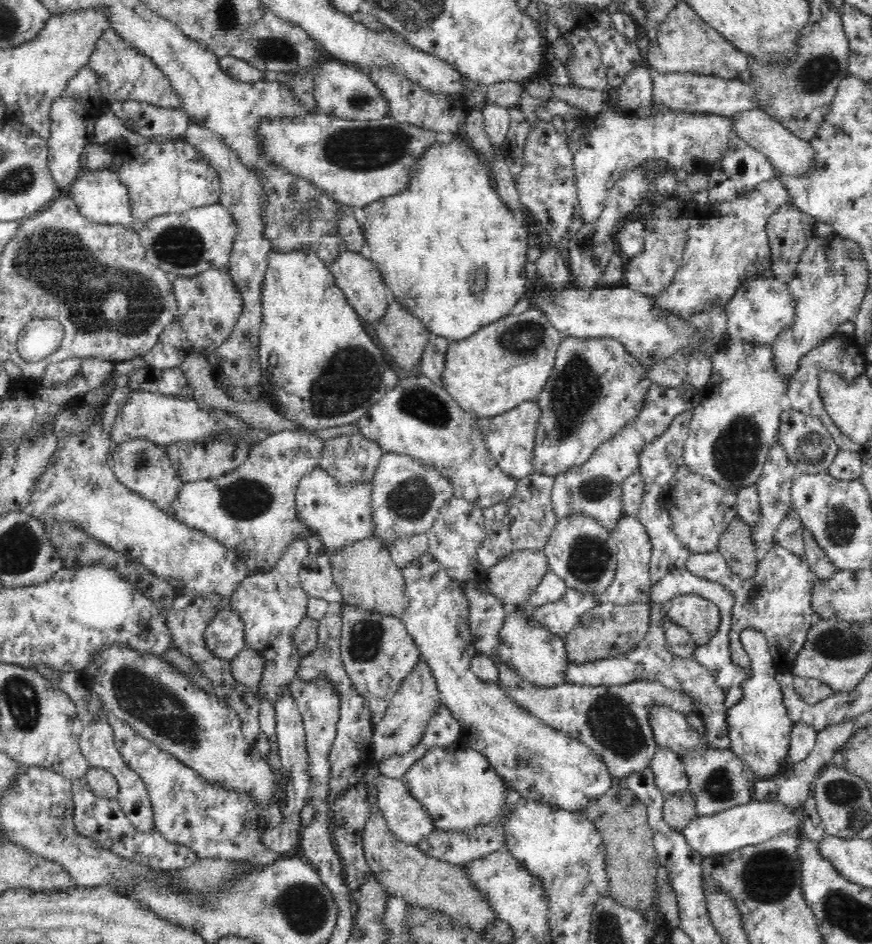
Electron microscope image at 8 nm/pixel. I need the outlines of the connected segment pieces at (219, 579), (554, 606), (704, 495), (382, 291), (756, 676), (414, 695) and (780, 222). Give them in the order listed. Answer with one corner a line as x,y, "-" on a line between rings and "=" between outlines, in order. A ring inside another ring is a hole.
115,370
111,373
110,380
107,380
100,387
99,399
95,411
89,418
89,424
78,434
68,434
60,444
58,450
54,451
49,458
45,471
33,482
30,489
32,516
41,520
46,525
58,525
59,523
70,523
74,527
85,532
96,542
101,542
108,548
126,555
130,560
141,563
142,566
156,573
160,579
164,579
174,585
178,596
190,592
196,595
222,595
222,598
230,596
237,586
249,575
246,563
236,554
234,550
228,550
222,543
206,536
200,530
190,529
179,520
176,520
170,513
163,511
150,499
146,499
130,490
118,481
114,472
110,450
114,442
110,434
104,430
104,406
112,398
112,394
127,385
127,376
=
566,587
562,598
556,602
549,602
544,606
524,609
532,615
534,621
544,621
546,627
550,627
560,637
566,636
575,626
578,626
580,619
588,610
600,606
604,601
602,594
594,591
584,591
578,587
=
684,464
665,488
665,508
673,521
673,531
692,553
718,551
720,538
737,516
737,496
712,481
697,476
=
342,250
334,262
332,262
329,270
335,277
337,286
346,293
346,298
350,301
350,305
354,306
364,323
376,324
384,316
390,298
389,289
385,286
382,274
366,251
353,252
352,250
=
744,629
739,636
749,658
752,676
742,682
744,698
728,710
730,749
750,768
756,778
773,778
784,766
791,748
791,733
795,723
784,704
782,687
776,682
767,638
756,629
=
422,656
415,662
414,668
400,683
398,690
389,700
381,722
373,727
372,753
374,762
384,760
392,754
406,754
412,750
412,745
418,744
422,734
427,729
429,718
441,703
440,689
428,661
=
792,202
779,206
774,214
770,215
765,229
772,252
771,271
777,279
789,284
795,278
801,255
804,253
805,248
809,246
809,243
814,241
817,234
817,223
814,217
802,212

